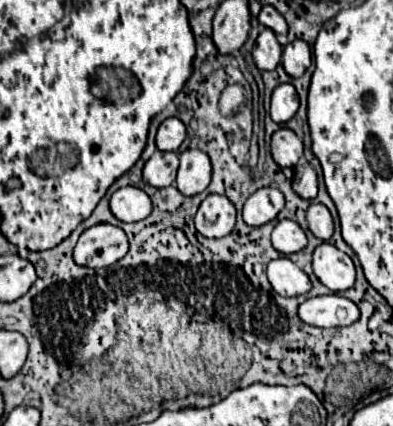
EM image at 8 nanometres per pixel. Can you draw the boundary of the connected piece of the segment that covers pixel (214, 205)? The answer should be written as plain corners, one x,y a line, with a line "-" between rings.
210,194
196,212
196,230
206,238
228,236
236,222
236,208
226,196

